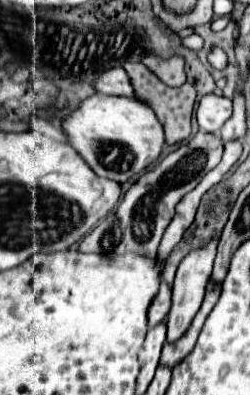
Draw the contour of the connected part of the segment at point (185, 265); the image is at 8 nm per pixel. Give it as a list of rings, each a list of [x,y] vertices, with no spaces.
[[[218,237],[208,241],[204,247],[190,251],[178,265],[176,279],[174,279],[174,295],[172,295],[172,311],[168,315],[168,339],[166,343],[176,343],[186,335],[192,319],[196,317],[196,311],[200,309],[200,303],[204,301],[204,287],[212,275],[212,263],[216,257],[216,247],[218,247]]]

